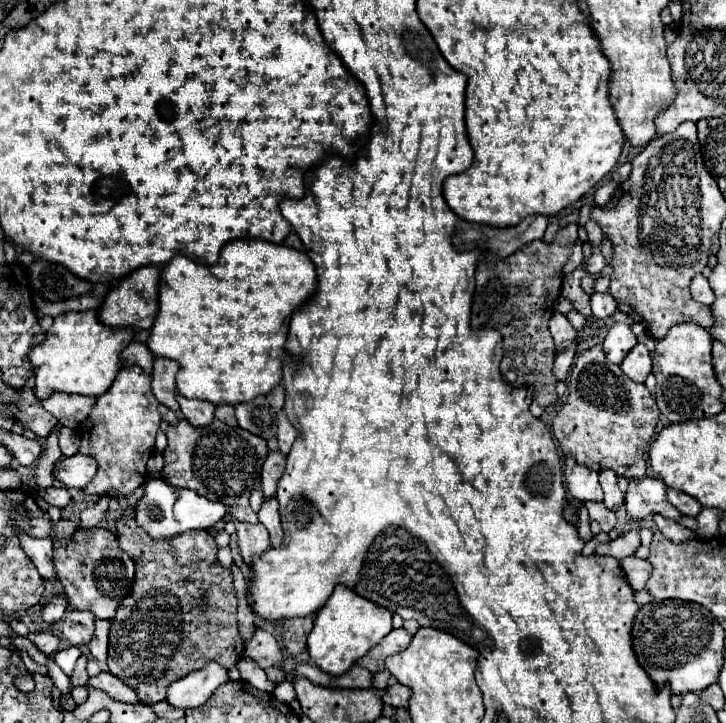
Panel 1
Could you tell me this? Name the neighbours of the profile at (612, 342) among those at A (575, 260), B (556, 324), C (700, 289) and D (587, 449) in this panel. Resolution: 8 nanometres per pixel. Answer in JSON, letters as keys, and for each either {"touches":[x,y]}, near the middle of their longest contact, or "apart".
{"A":"apart","B":"apart","C":"apart","D":{"touches":[607,357]}}

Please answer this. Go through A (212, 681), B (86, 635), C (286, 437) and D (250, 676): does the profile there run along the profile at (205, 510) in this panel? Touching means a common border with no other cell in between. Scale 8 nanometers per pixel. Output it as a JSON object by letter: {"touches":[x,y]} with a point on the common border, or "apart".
{"A":"apart","B":"apart","C":"apart","D":"apart"}

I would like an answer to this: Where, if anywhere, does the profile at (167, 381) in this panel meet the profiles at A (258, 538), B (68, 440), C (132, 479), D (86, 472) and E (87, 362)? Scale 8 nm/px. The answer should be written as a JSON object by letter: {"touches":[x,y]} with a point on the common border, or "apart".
{"A":"apart","B":"apart","C":{"touches":[152,391]},"D":"apart","E":"apart"}

